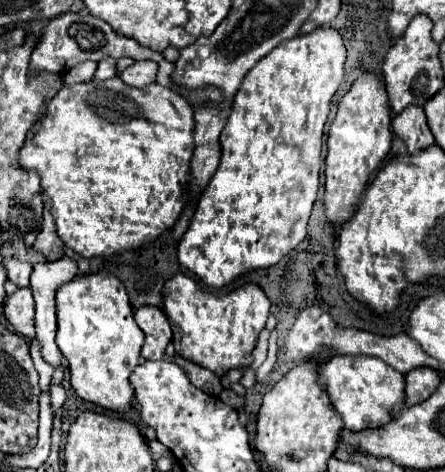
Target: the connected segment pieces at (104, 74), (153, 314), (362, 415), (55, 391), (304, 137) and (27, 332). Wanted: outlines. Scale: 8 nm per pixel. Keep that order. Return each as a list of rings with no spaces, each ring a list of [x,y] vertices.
[[[106,58],[98,64],[98,70],[94,74],[96,80],[108,80],[108,78],[114,78],[116,76],[116,60],[114,58]]]
[[[140,306],[134,312],[134,320],[144,330],[142,358],[160,360],[168,342],[172,340],[172,328],[164,310],[158,306]]]
[[[332,356],[324,364],[318,366],[318,384],[326,390],[332,406],[344,420],[344,428],[350,430],[366,430],[388,424],[406,404],[404,404],[404,374],[390,368],[378,358],[372,356]]]
[[[51,385],[50,388],[51,407],[53,411],[57,411],[62,408],[67,395],[64,388],[60,386]]]
[[[322,26],[278,44],[244,76],[220,136],[220,166],[200,196],[188,232],[178,244],[180,264],[198,274],[208,286],[220,288],[240,274],[274,266],[306,238],[306,226],[320,186],[324,124],[330,114],[332,96],[344,76],[344,62],[344,38],[338,30]]]
[[[20,288],[4,302],[4,316],[14,332],[34,340],[34,300],[30,288]]]

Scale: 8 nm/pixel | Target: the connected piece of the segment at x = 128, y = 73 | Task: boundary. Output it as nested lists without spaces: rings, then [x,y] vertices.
[[[140,60],[140,62],[134,62],[132,66],[128,66],[120,74],[120,78],[126,84],[130,84],[130,86],[142,88],[142,86],[154,84],[156,82],[156,74],[158,74],[158,64],[154,60]]]

